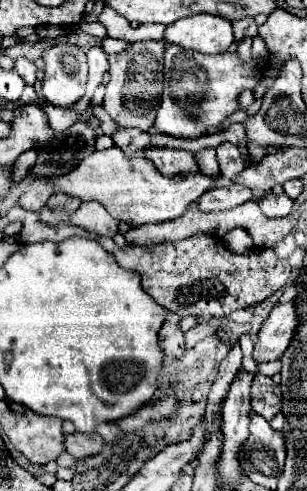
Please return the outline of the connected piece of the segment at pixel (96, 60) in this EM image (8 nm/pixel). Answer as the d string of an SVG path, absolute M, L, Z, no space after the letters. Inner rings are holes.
M93 45L93 47L87 51L87 57L89 57L89 81L87 81L85 99L81 99L81 103L77 103L77 107L73 107L75 111L83 111L83 113L87 113L87 109L89 109L89 99L91 99L93 91L101 85L103 75L105 75L107 69L109 69L107 53L103 51L101 45Z

